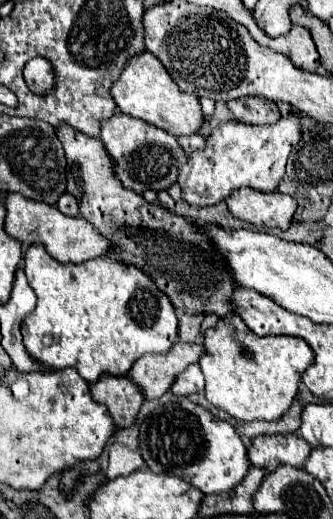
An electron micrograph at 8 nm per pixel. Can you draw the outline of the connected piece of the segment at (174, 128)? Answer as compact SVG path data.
M144 51L128 61L126 69L122 71L120 79L112 85L110 93L114 95L114 101L124 115L142 119L154 127L168 131L174 137L200 133L204 125L204 113L198 97L182 93L174 79L170 79L168 71L162 67L162 63L150 51Z

